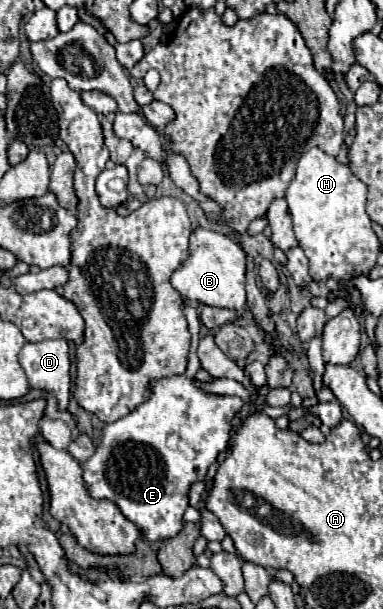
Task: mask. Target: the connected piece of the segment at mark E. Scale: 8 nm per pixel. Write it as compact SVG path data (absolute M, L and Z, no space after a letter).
M186 304L183 312L192 336L186 371L170 379L150 381L148 399L132 413L108 423L96 453L82 465L90 495L114 501L146 541L170 539L182 531L190 485L206 479L210 465L230 441L232 419L244 405L240 397L206 393L196 385L201 321L198 311Z

